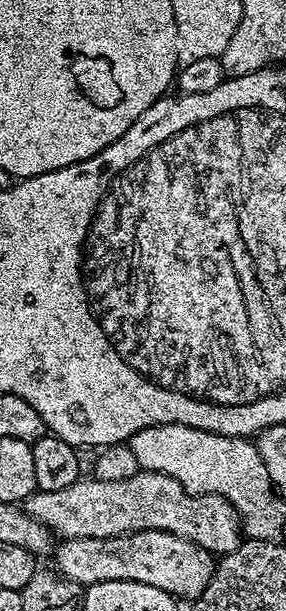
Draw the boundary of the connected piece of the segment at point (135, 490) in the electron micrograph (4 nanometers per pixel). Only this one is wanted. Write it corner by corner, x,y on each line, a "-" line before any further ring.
138,470
133,477
123,481
82,478
67,486
67,490
36,491
23,501
23,507
32,520
38,520
54,537
61,540
111,538
127,536
130,532
173,532
214,554
234,552
243,542
243,521
231,502
222,496
193,496
182,484
175,482
175,478
162,472

